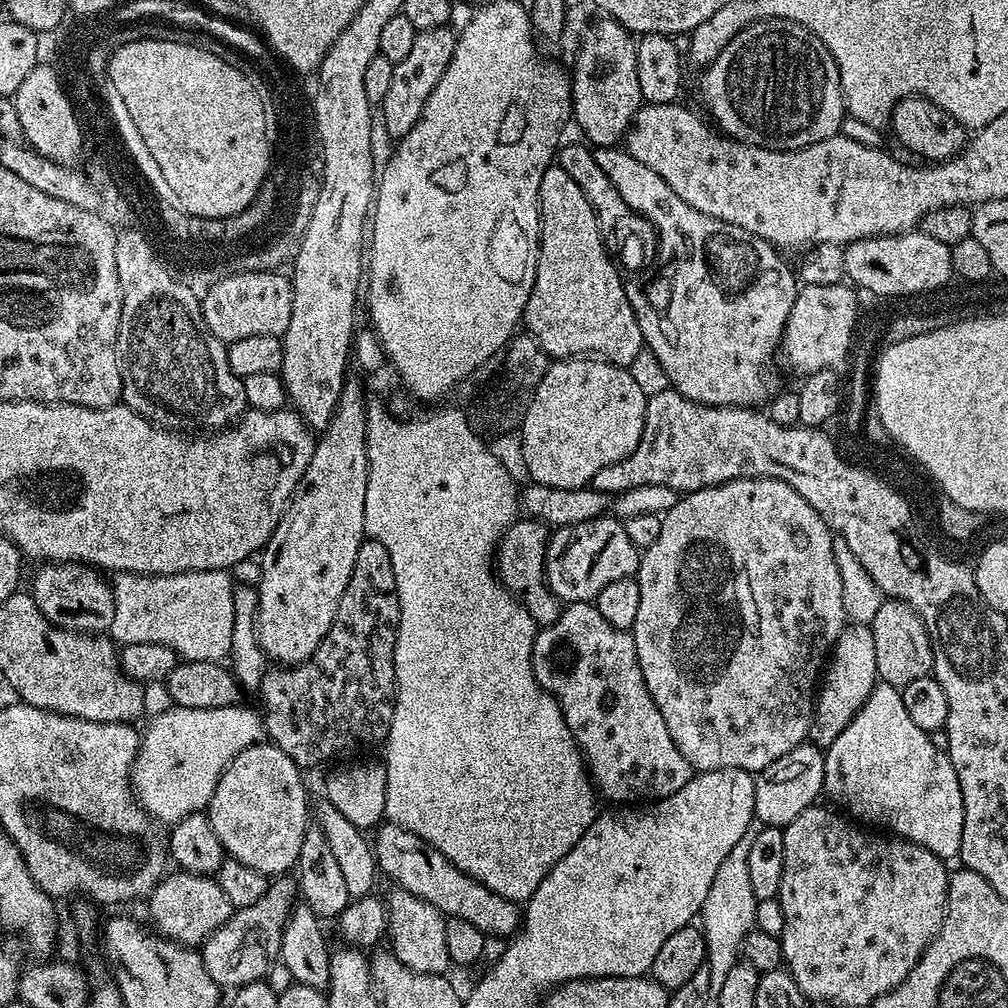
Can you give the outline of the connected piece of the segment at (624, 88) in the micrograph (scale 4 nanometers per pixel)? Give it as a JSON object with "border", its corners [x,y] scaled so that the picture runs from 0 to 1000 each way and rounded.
{"border":[[[595,18],[579,32],[579,41],[565,66],[567,114],[584,144],[606,147],[622,136],[623,126],[637,105],[637,89],[633,89],[633,58],[628,33],[606,18]]]}

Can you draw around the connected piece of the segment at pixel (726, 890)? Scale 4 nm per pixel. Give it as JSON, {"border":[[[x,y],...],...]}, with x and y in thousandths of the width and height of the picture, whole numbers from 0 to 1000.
{"border":[[[737,829],[724,843],[720,855],[712,859],[712,867],[708,867],[704,887],[700,887],[698,900],[694,902],[693,912],[698,913],[696,924],[698,934],[702,939],[701,957],[704,964],[703,982],[710,986],[715,982],[720,968],[736,948],[738,933],[750,916],[750,895],[748,883],[744,883],[744,863],[742,862],[742,848],[746,829]]]}

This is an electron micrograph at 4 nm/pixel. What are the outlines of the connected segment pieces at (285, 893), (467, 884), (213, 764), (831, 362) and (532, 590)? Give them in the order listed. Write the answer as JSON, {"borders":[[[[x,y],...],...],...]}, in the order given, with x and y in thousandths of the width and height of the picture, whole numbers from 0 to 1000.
{"borders":[[[[283,867],[267,876],[264,887],[252,899],[233,902],[229,911],[206,929],[200,938],[202,957],[219,981],[233,982],[265,969],[266,960],[275,955],[282,920],[295,893],[295,874]]],[[[378,816],[371,828],[369,838],[374,862],[380,868],[382,866],[392,880],[419,891],[445,912],[457,911],[483,930],[504,931],[512,927],[518,907],[511,894],[490,887],[489,884],[462,868],[460,864],[454,863],[437,844],[431,843],[421,832],[415,831],[410,825],[403,824],[394,817]]],[[[235,696],[215,702],[167,700],[148,716],[147,723],[142,723],[129,777],[134,793],[152,814],[170,819],[188,808],[202,806],[226,757],[249,738],[263,733],[261,709],[240,699]]],[[[834,280],[827,283],[802,283],[791,289],[784,315],[774,337],[773,352],[791,369],[794,375],[816,365],[832,362],[831,359],[847,340],[845,327],[851,322],[849,315],[848,285]]],[[[513,514],[500,529],[492,541],[490,567],[504,588],[526,609],[526,613],[536,623],[554,617],[558,606],[558,596],[546,585],[540,568],[542,546],[546,525],[536,516]]]]}

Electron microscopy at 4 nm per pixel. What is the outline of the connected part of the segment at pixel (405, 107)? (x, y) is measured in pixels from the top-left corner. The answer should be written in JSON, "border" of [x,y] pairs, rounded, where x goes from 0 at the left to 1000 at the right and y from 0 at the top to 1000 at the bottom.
{"border":[[[441,26],[431,30],[419,30],[413,33],[411,46],[405,57],[399,58],[389,65],[391,77],[383,92],[383,97],[375,105],[375,115],[381,118],[381,127],[390,137],[407,133],[411,129],[411,121],[419,117],[419,105],[423,105],[423,97],[435,85],[435,77],[442,73],[442,65],[446,65],[446,58],[450,56],[453,33],[447,32],[447,27]]]}

